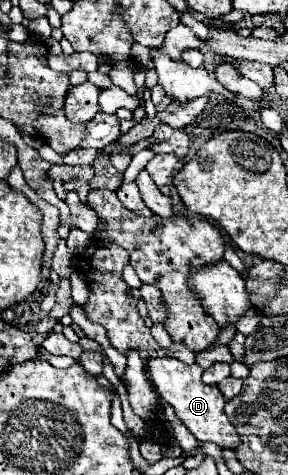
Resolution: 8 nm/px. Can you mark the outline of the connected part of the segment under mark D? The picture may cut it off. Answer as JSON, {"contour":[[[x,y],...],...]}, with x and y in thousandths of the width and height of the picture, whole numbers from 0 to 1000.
{"contour":[[[587,749],[517,754],[503,762],[503,787],[510,796],[524,796],[524,808],[545,821],[552,838],[608,859],[615,880],[649,897],[649,905],[691,931],[747,931],[753,939],[774,939],[774,943],[816,943],[837,935],[816,909],[816,897],[802,897],[802,888],[774,867],[774,855],[781,855],[774,829],[760,825],[753,813],[705,808],[698,800],[705,775],[691,766],[635,766],[628,758],[587,754]]]}

